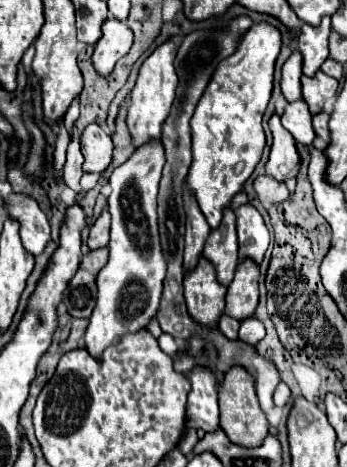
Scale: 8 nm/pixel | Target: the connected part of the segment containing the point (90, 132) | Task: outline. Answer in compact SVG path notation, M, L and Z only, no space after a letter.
M91 123L85 127L81 135L81 151L85 157L83 171L101 173L111 163L111 153L113 153L111 137L97 123Z

